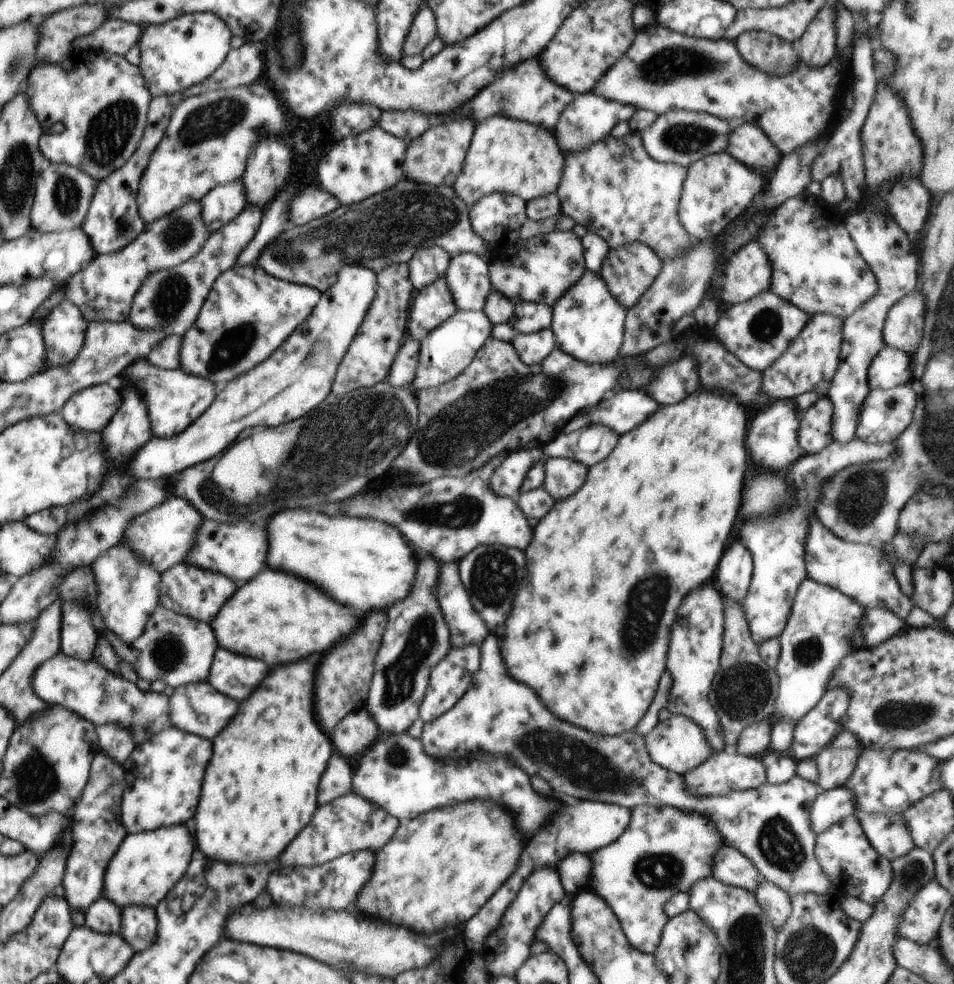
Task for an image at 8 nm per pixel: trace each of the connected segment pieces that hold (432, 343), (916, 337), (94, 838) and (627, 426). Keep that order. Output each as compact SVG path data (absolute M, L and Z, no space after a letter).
M457 310L421 340L417 369L409 386L411 390L416 393L422 389L434 388L459 375L472 362L492 331L493 324L483 311Z
M914 292L898 300L886 315L883 324L885 346L892 346L902 352L914 352L924 330L924 298Z
M96 753L91 764L90 778L74 806L71 818L73 845L61 885L68 906L79 913L85 914L103 896L106 867L127 835L120 818L124 778L122 766L108 755Z
M614 390L606 395L592 411L580 412L569 420L564 425L563 432L569 433L591 424L601 424L612 428L618 434L626 434L636 426L640 426L658 408L660 408L658 402L640 390Z

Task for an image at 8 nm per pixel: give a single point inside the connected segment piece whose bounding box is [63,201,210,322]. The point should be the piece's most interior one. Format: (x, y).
(103, 290)

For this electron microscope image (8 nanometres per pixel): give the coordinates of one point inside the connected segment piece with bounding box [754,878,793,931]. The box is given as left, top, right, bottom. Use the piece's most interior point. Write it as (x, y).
(775, 902)

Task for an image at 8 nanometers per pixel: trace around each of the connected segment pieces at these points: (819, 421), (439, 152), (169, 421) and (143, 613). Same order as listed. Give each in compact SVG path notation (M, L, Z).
M820 397L800 422L800 446L808 454L816 454L832 442L833 404L828 397Z
M454 120L440 128L430 128L420 138L416 137L406 150L404 178L418 184L453 186L456 176L462 172L473 132L470 120Z
M136 360L122 372L126 382L136 384L140 394L144 396L144 404L150 414L152 434L158 438L170 438L174 434L180 434L186 430L198 416L204 414L204 410L214 402L216 398L216 384L208 382L198 376L190 376L180 370L162 370L152 366L148 360Z
M118 544L104 552L94 564L92 564L96 582L98 582L97 607L99 613L104 616L106 626L125 643L136 640L144 631L146 623L152 611L160 606L159 586L160 575L155 568L146 563L124 548L124 544Z

